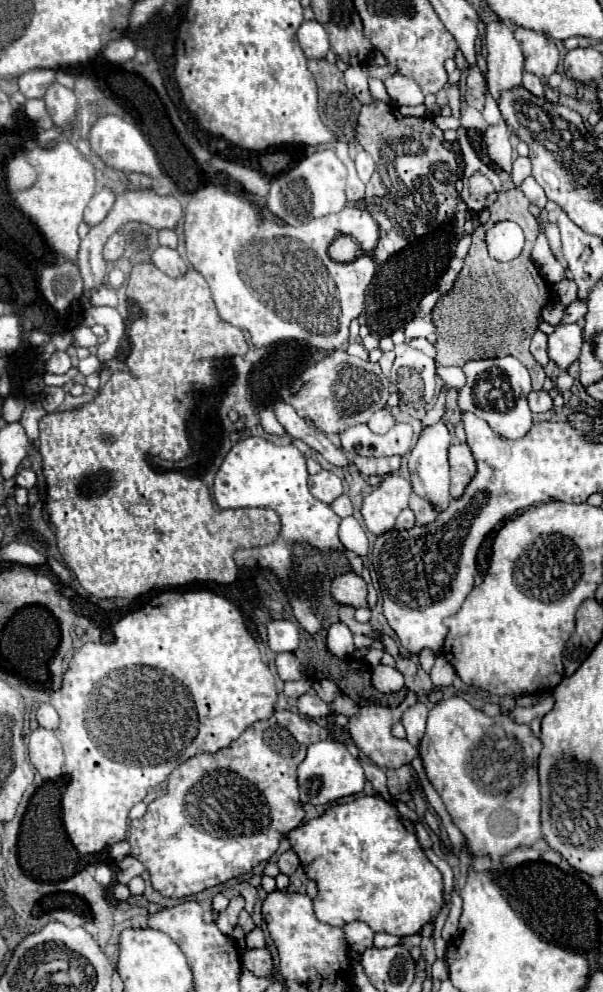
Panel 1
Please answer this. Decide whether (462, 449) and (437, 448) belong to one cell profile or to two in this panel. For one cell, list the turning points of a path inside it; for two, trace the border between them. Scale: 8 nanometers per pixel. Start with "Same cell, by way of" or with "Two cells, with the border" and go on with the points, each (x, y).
Two cells, with the border (453, 442), (450, 445), (450, 448), (448, 449), (449, 474), (451, 475), (449, 492), (453, 499)

